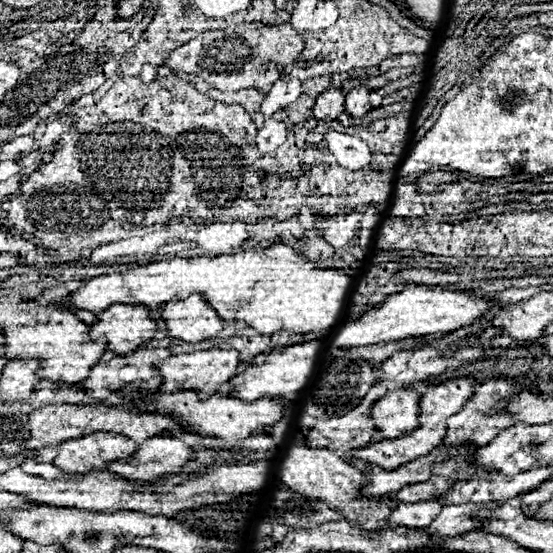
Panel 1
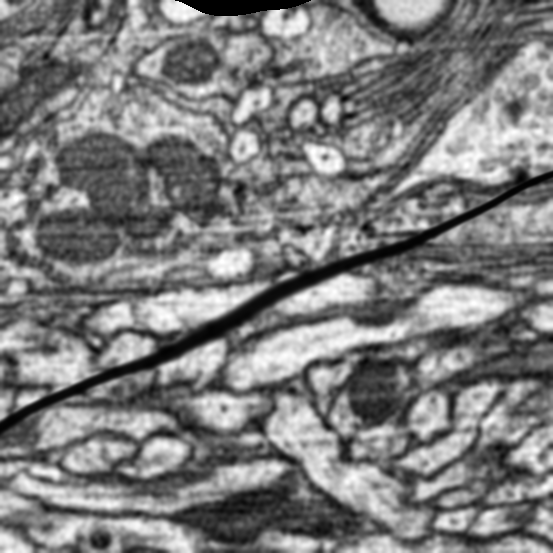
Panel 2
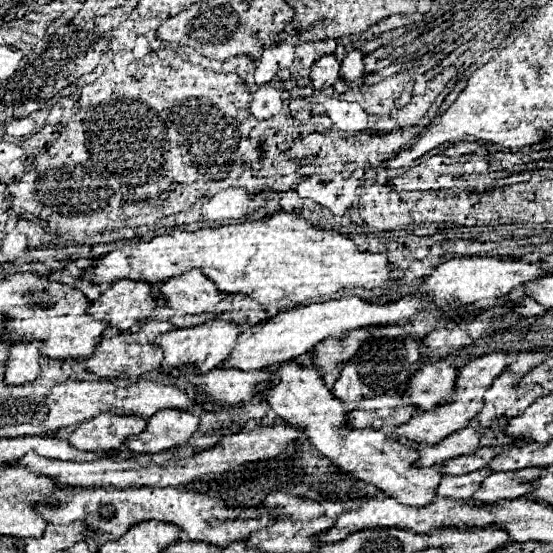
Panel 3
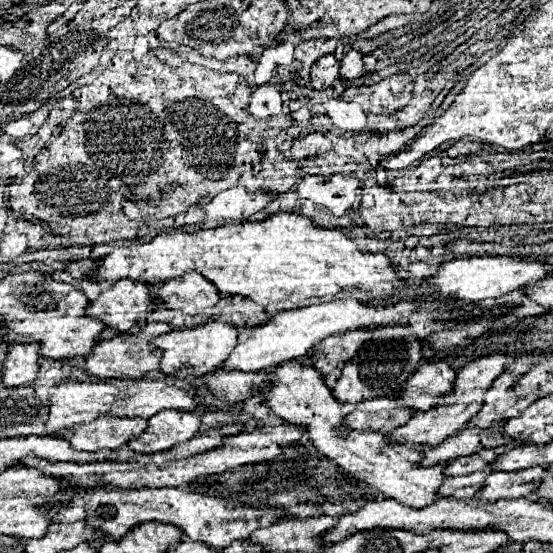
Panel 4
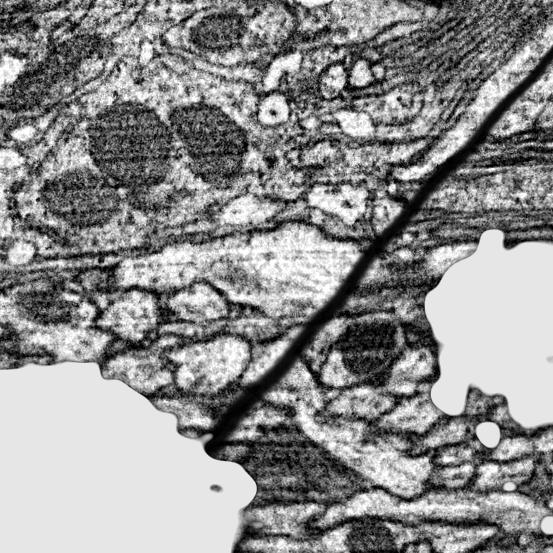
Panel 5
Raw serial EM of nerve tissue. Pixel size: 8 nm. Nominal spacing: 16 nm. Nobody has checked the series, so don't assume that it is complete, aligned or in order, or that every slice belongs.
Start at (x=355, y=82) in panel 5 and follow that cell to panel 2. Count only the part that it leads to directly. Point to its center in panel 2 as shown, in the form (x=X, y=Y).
(x=331, y=112)

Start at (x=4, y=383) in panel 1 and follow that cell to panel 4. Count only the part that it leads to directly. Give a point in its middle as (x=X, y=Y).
(x=21, y=362)

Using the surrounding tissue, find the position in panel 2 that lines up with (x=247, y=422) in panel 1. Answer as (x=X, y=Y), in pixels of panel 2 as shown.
(x=240, y=415)

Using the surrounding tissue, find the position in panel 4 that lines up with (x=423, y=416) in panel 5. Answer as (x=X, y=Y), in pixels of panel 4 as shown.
(x=437, y=429)

